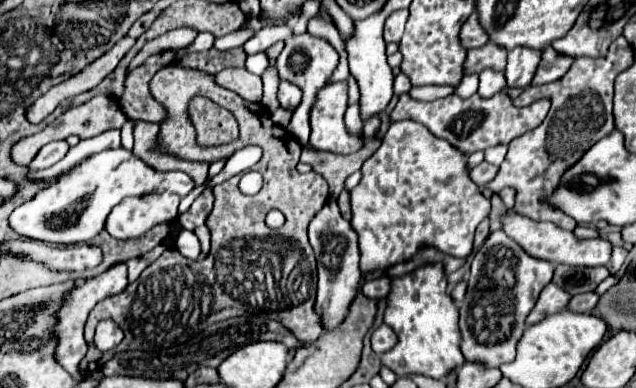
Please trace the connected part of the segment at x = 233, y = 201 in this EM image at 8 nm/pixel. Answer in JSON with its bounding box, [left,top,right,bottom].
[80,65,328,371]

